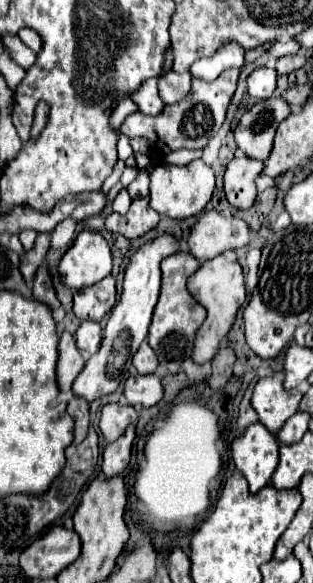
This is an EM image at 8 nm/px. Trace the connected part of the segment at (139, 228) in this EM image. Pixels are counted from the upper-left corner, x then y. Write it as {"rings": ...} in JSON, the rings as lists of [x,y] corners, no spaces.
{"rings":[[[138,197],[132,201],[128,213],[124,215],[110,213],[106,217],[106,229],[110,233],[118,233],[128,239],[134,239],[154,229],[158,221],[160,221],[160,215],[154,213],[154,209],[148,205],[148,197]]]}

